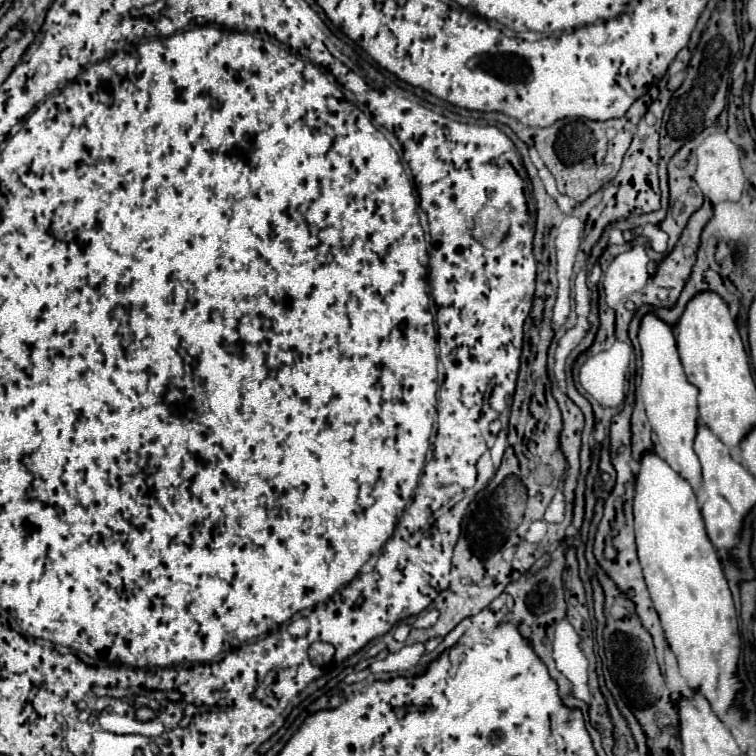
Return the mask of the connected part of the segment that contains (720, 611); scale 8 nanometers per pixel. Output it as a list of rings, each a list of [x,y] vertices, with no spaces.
[[[644,451],[642,453],[642,459],[640,459],[640,469],[638,469],[638,475],[636,475],[636,495],[634,495],[634,529],[636,529],[636,546],[637,554],[642,571],[644,571],[644,581],[648,588],[654,609],[658,611],[658,617],[666,635],[666,641],[670,643],[676,659],[678,659],[678,667],[680,667],[680,673],[682,677],[686,679],[688,687],[690,689],[700,689],[702,695],[710,701],[712,709],[716,711],[716,715],[722,715],[730,705],[732,705],[732,699],[734,699],[734,693],[742,687],[738,679],[734,679],[736,675],[736,663],[738,663],[738,653],[740,653],[740,637],[738,637],[738,623],[736,623],[736,611],[734,611],[734,601],[732,601],[732,595],[730,595],[730,589],[728,589],[728,583],[726,583],[726,577],[722,573],[722,565],[718,561],[718,551],[716,547],[710,543],[708,535],[706,535],[706,529],[704,529],[704,523],[702,523],[702,515],[700,515],[700,509],[698,509],[698,501],[696,501],[696,495],[690,487],[688,481],[684,481],[674,469],[670,469],[670,465],[656,453],[656,451]]]

